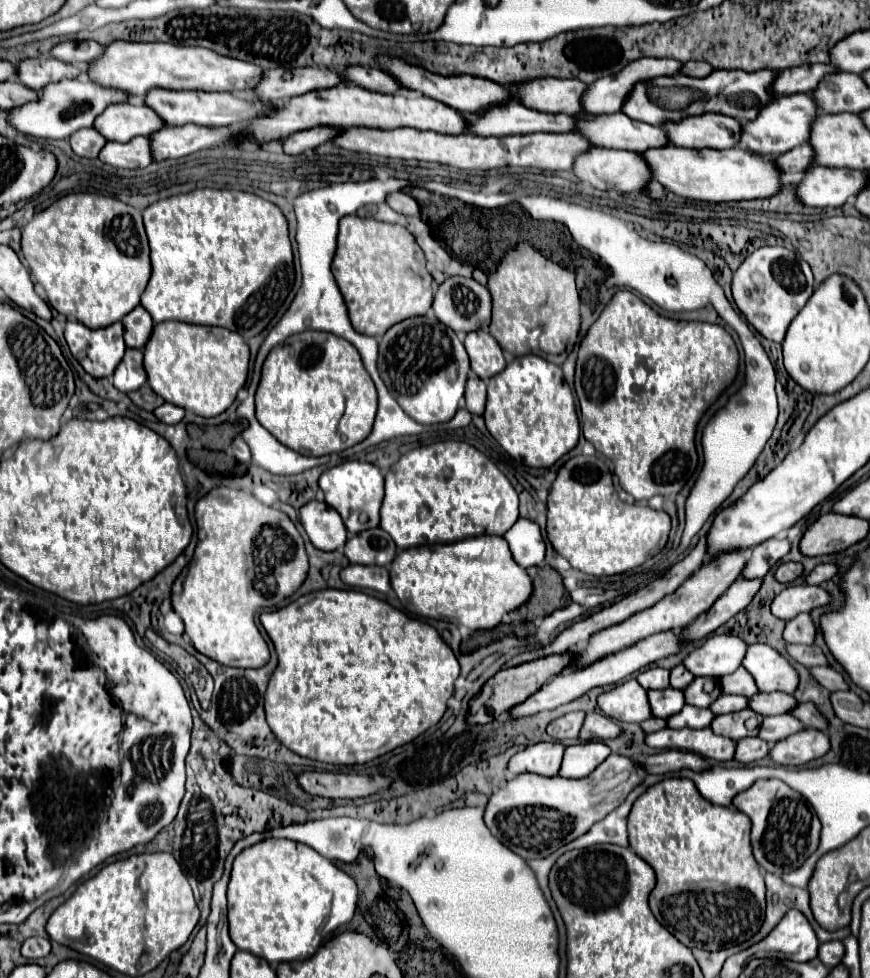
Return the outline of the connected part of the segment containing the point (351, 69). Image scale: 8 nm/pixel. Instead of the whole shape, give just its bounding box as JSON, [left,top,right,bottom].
[337,66,399,94]

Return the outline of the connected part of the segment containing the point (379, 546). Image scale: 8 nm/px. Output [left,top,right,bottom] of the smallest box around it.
[345,528,397,566]

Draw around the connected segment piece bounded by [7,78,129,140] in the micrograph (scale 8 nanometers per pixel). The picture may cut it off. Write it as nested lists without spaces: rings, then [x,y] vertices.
[[[61,80],[57,84],[47,84],[41,88],[37,100],[31,100],[29,104],[23,104],[21,108],[7,110],[7,122],[11,128],[15,128],[21,134],[35,136],[35,138],[45,138],[45,140],[65,140],[73,132],[81,128],[91,128],[93,120],[109,106],[115,102],[125,102],[129,100],[127,94],[119,90],[109,90],[103,88],[91,80]]]

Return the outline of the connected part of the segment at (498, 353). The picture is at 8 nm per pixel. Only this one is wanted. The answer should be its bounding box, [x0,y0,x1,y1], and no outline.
[465,330,507,380]

